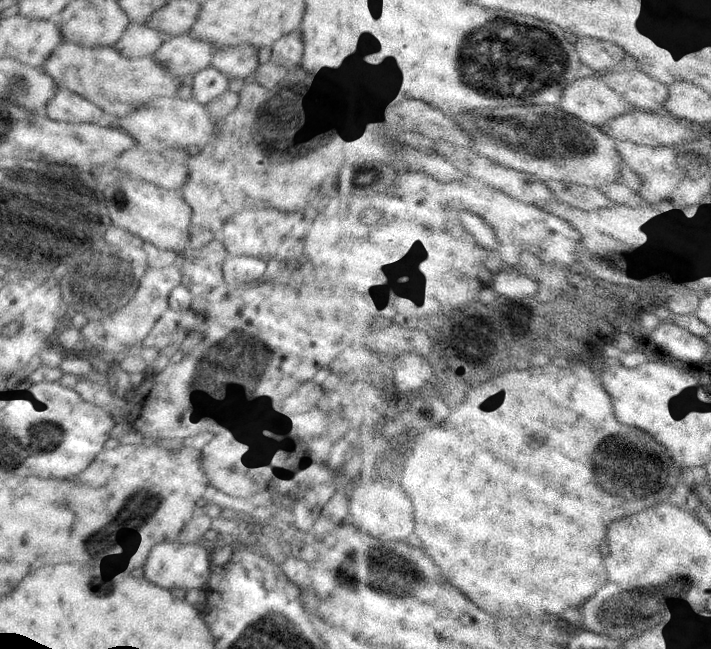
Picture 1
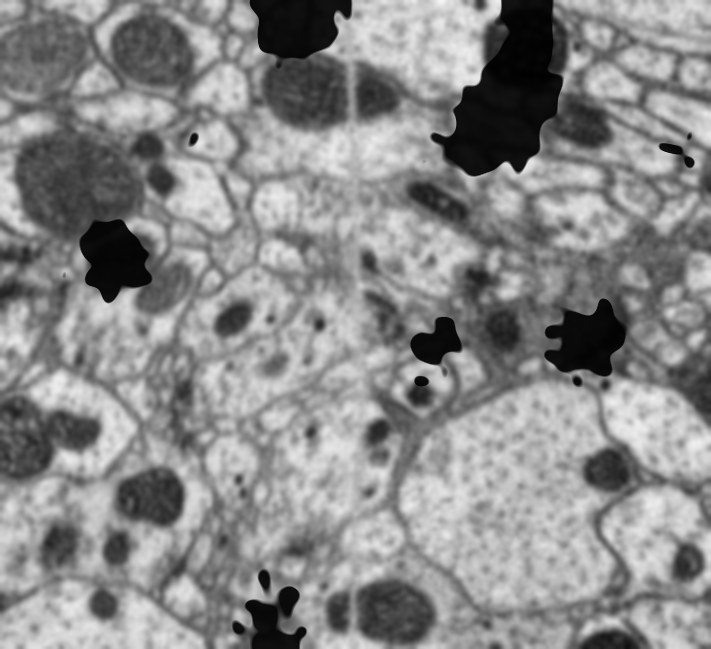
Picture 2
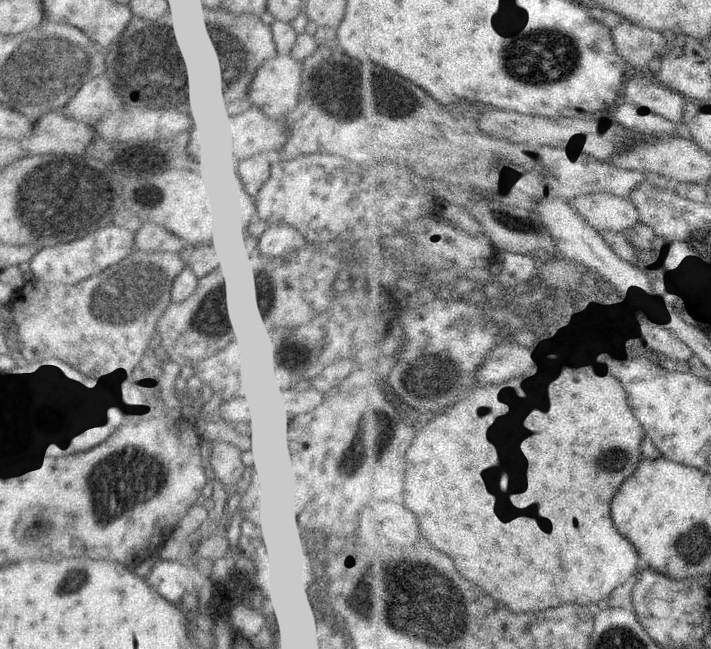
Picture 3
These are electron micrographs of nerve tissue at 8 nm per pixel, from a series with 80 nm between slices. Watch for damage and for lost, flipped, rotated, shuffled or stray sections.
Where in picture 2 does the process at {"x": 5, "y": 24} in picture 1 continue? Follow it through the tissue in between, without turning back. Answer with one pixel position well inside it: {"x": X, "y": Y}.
{"x": 81, "y": 0}

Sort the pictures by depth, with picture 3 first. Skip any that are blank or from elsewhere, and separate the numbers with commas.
3, 2, 1

